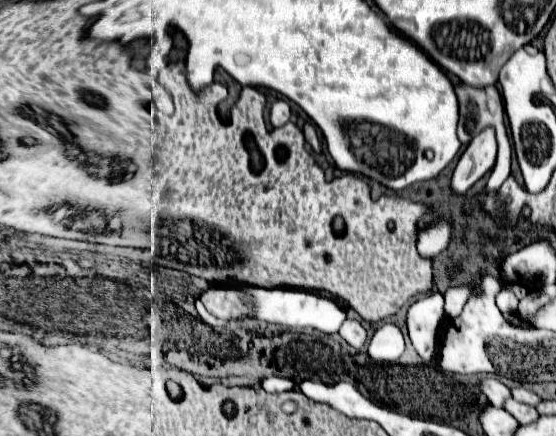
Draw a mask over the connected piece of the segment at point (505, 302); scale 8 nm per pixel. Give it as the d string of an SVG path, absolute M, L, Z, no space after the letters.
M501 290L495 300L497 300L497 306L501 308L501 312L507 314L507 316L511 316L511 314L517 310L517 302L519 302L519 300L517 300L515 294L509 292L509 290Z

